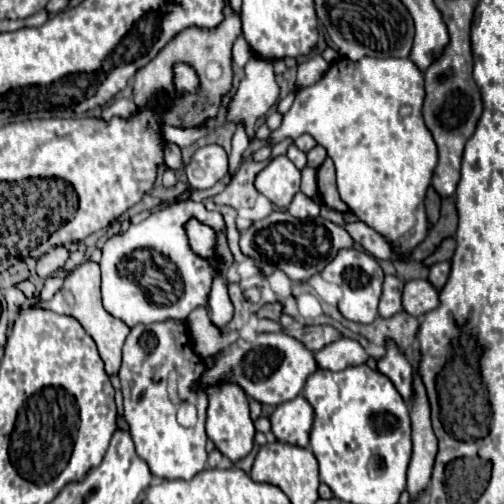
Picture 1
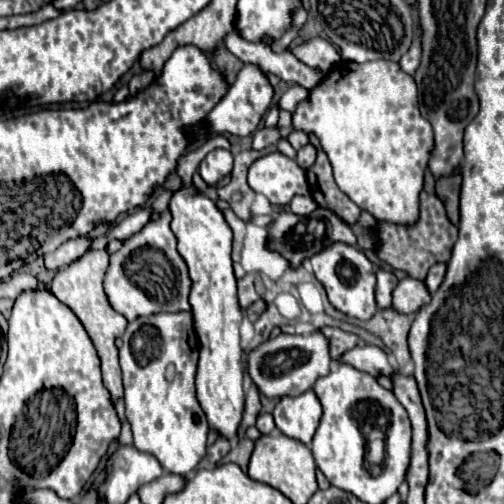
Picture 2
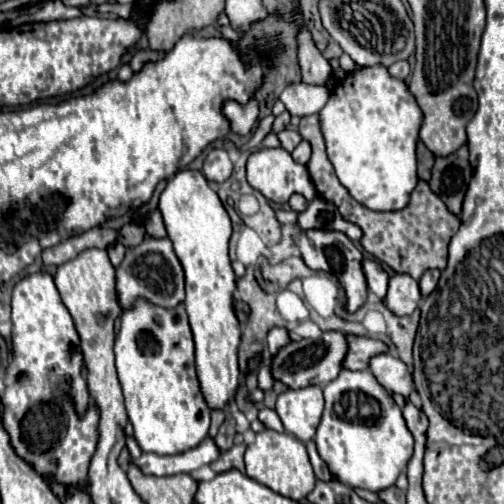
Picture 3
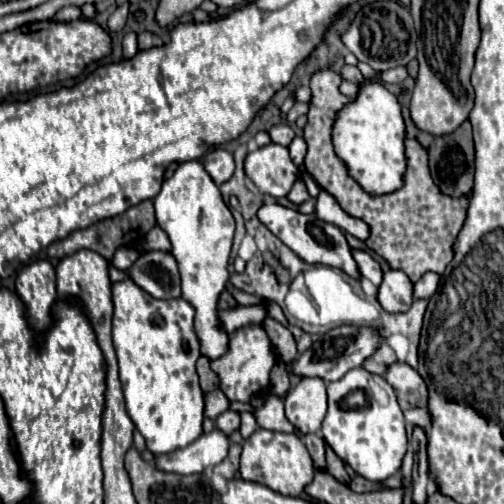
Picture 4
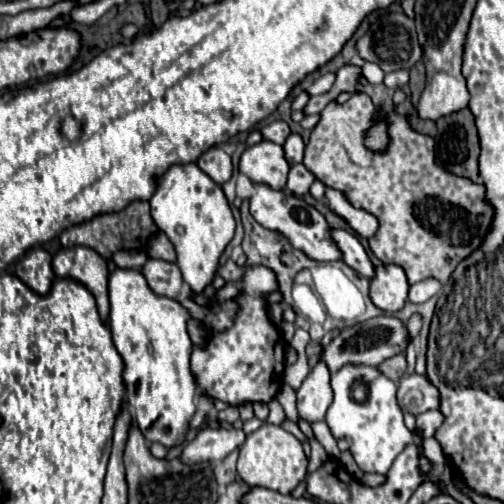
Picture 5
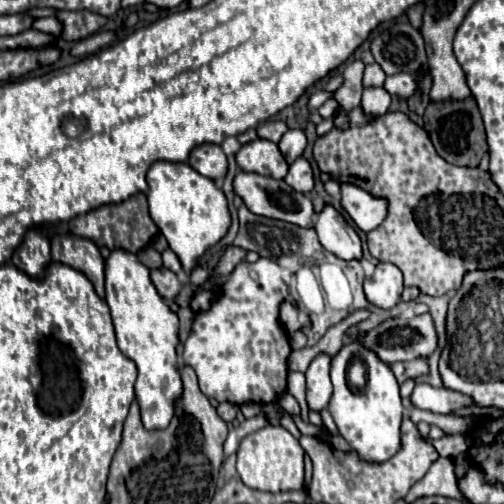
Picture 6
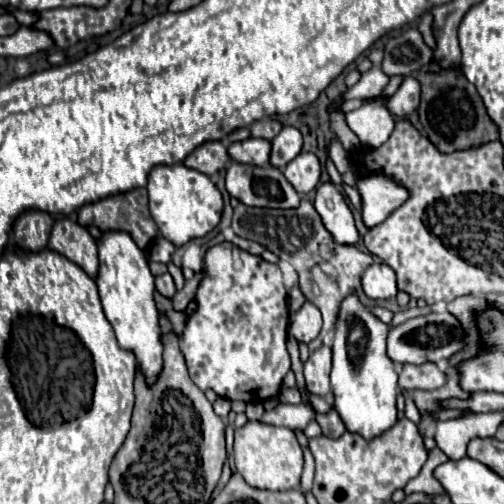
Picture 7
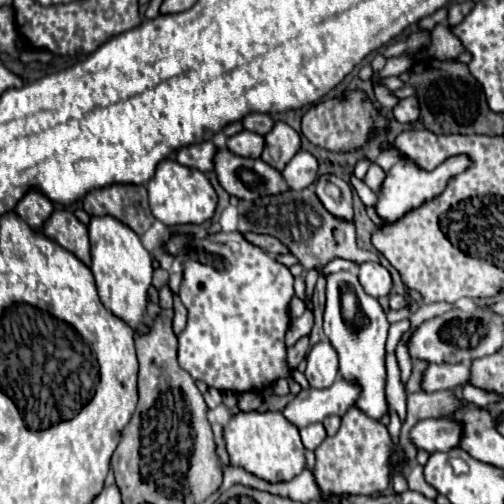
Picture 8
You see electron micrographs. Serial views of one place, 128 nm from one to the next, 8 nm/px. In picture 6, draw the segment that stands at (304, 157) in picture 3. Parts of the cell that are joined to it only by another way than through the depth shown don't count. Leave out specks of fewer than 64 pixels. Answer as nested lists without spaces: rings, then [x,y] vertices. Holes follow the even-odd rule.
[[[288,130],[282,136],[282,140],[278,142],[278,148],[280,148],[284,160],[288,164],[292,164],[298,156],[302,156],[302,152],[306,148],[306,136],[304,136],[304,132],[302,130]]]

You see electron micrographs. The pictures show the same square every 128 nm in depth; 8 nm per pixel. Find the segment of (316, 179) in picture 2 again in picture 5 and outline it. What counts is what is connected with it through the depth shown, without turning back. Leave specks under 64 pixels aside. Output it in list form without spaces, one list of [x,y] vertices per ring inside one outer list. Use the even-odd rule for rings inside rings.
[[[356,92],[346,104],[330,102],[322,110],[322,118],[310,134],[310,146],[306,146],[304,152],[304,166],[328,188],[344,192],[352,204],[368,210],[378,218],[378,232],[368,240],[368,246],[378,260],[384,264],[398,264],[406,272],[408,284],[416,284],[426,278],[436,278],[446,284],[460,260],[468,258],[482,246],[484,236],[490,232],[494,220],[494,206],[486,198],[484,184],[476,184],[438,166],[434,158],[434,138],[416,132],[408,118],[396,110],[384,116],[390,138],[388,148],[384,152],[368,150],[364,144],[366,130],[370,130],[376,120],[376,108],[366,92]]]

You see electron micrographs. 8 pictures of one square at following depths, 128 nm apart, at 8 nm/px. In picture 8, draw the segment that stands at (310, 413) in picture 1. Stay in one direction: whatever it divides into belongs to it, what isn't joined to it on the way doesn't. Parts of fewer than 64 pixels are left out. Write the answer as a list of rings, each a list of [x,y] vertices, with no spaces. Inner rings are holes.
[[[318,342],[306,358],[306,380],[312,388],[328,388],[338,376],[338,356],[330,342]]]

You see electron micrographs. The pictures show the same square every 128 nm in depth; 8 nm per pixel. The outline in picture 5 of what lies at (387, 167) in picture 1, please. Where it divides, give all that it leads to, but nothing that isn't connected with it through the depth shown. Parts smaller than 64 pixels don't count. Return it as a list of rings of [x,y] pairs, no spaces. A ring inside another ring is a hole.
[[[374,124],[370,130],[368,130],[368,134],[366,134],[366,144],[368,144],[368,148],[372,148],[372,150],[384,150],[386,148],[386,144],[388,144],[388,134],[386,134],[386,124]]]

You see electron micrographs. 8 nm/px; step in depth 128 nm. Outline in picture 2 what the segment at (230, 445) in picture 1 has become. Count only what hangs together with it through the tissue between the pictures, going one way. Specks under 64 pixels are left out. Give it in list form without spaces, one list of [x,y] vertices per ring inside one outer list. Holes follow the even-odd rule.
[[[190,176],[182,178],[180,188],[172,192],[172,198],[170,198],[168,208],[170,208],[170,214],[172,214],[170,226],[172,226],[172,232],[174,232],[174,236],[176,236],[176,240],[178,240],[178,252],[180,252],[180,256],[184,258],[184,262],[186,262],[186,266],[188,266],[188,270],[190,270],[190,280],[192,280],[192,288],[190,288],[190,306],[192,306],[194,330],[196,330],[196,336],[198,336],[198,342],[200,342],[200,358],[198,358],[198,370],[196,370],[196,396],[198,396],[198,402],[200,402],[200,406],[202,406],[202,410],[204,410],[208,422],[210,422],[210,428],[214,428],[218,434],[226,436],[228,440],[234,440],[234,438],[236,438],[238,424],[240,424],[240,420],[242,420],[242,408],[244,408],[244,390],[242,390],[242,378],[244,378],[244,362],[242,362],[242,356],[244,356],[244,354],[242,354],[242,346],[240,346],[240,324],[242,324],[242,316],[244,316],[244,314],[242,314],[242,308],[240,308],[240,304],[238,304],[236,278],[234,278],[232,260],[230,260],[230,250],[232,250],[232,230],[230,230],[228,222],[224,220],[222,212],[218,210],[216,202],[210,200],[204,192],[200,192],[200,190],[192,184],[192,178],[190,178]]]

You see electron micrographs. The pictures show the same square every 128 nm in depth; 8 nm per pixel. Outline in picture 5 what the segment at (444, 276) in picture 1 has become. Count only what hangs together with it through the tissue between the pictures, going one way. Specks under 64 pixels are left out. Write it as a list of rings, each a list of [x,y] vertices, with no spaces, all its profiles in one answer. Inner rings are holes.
[[[422,280],[422,282],[410,286],[408,298],[410,298],[410,302],[420,304],[420,302],[426,302],[428,298],[432,298],[438,290],[440,290],[440,282],[438,280]]]

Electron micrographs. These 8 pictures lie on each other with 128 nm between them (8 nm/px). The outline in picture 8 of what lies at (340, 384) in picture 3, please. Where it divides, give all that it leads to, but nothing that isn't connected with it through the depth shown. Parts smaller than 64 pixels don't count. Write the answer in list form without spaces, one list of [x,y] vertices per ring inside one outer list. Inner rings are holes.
[[[336,272],[336,274],[328,274],[326,276],[326,308],[324,308],[324,334],[328,336],[328,340],[332,342],[332,346],[336,348],[338,356],[340,356],[340,376],[348,378],[348,380],[356,380],[362,386],[362,394],[360,400],[356,402],[356,406],[366,412],[368,416],[372,416],[374,420],[380,420],[382,414],[388,412],[386,406],[386,398],[384,398],[384,382],[386,382],[386,368],[384,368],[384,344],[386,344],[386,336],[388,336],[388,320],[386,314],[380,306],[380,302],[366,294],[358,282],[358,278],[352,272]],[[346,286],[350,288],[356,298],[358,298],[358,310],[364,316],[362,324],[352,324],[342,316],[342,306],[340,306],[340,288]]]

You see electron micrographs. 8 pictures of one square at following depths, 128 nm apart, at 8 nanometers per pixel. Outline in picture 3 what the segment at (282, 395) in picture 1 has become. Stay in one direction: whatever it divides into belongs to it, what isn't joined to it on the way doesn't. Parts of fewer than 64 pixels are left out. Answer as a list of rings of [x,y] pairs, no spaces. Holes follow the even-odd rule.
[[[324,332],[320,340],[300,340],[290,342],[286,348],[278,352],[272,364],[272,376],[284,382],[288,388],[304,388],[310,384],[324,386],[338,378],[344,370],[344,358],[348,354],[348,336],[344,332]]]

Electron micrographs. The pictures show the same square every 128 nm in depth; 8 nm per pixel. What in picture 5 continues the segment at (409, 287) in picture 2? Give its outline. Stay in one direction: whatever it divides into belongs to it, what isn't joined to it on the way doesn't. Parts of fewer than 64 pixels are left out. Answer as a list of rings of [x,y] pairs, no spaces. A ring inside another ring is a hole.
[[[396,264],[376,266],[376,276],[370,280],[370,298],[384,312],[398,312],[408,300],[406,274]]]

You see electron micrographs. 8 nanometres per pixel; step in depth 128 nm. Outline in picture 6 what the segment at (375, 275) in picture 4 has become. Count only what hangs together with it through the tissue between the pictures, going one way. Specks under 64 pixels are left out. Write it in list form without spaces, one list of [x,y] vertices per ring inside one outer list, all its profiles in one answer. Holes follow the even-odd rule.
[[[330,204],[324,206],[324,210],[318,214],[318,220],[314,224],[320,244],[336,254],[342,260],[352,260],[362,256],[362,244],[356,234],[356,230],[346,222],[346,218]]]

